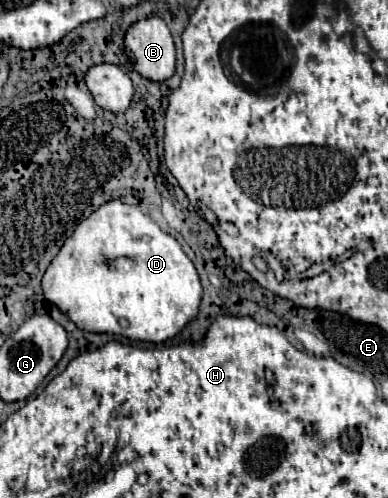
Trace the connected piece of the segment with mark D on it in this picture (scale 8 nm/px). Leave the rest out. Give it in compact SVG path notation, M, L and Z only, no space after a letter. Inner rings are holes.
M120 201L106 203L76 227L74 235L48 265L42 289L44 297L66 313L68 319L82 331L124 335L128 339L152 343L162 343L178 335L188 321L198 317L202 303L198 271L182 251L180 243L172 235L164 233L138 207Z

